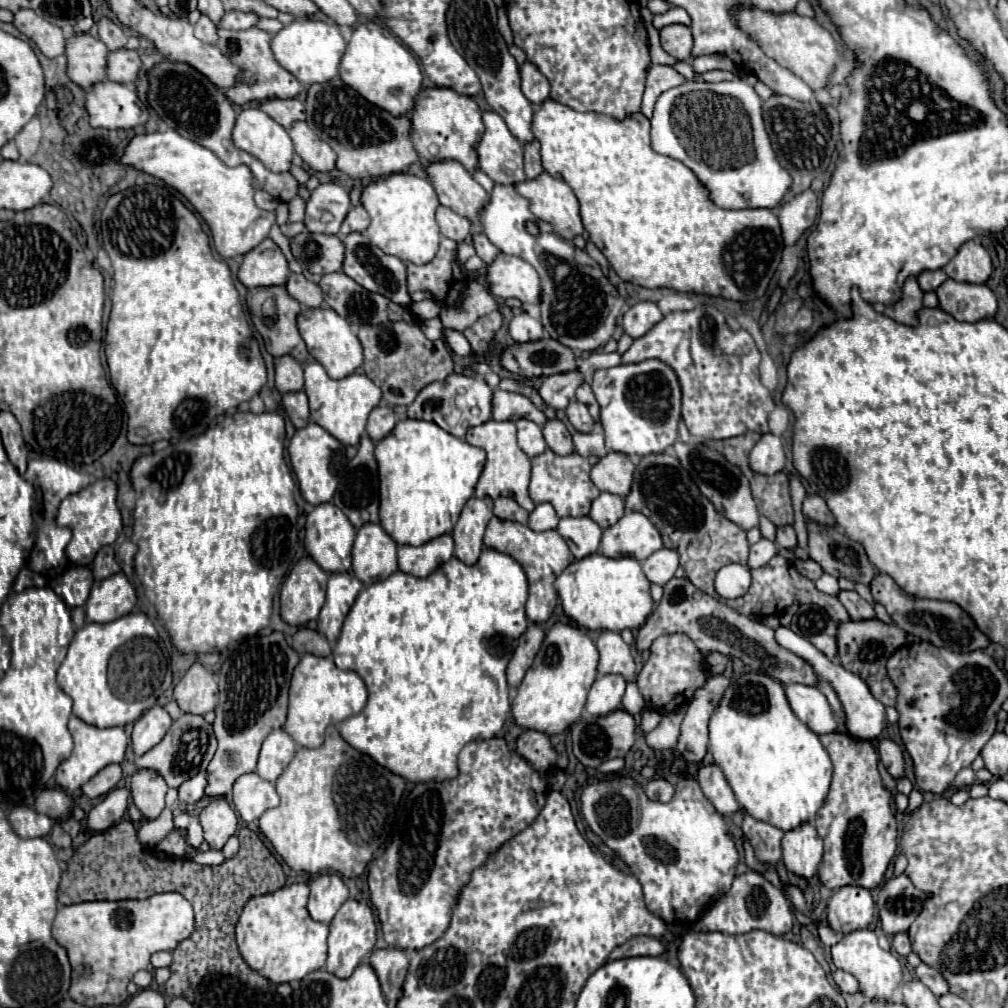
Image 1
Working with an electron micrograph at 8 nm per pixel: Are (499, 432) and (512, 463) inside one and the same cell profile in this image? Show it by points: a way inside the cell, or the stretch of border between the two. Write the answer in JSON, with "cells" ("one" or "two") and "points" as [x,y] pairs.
{"cells":"one","points":[[501,448]]}

